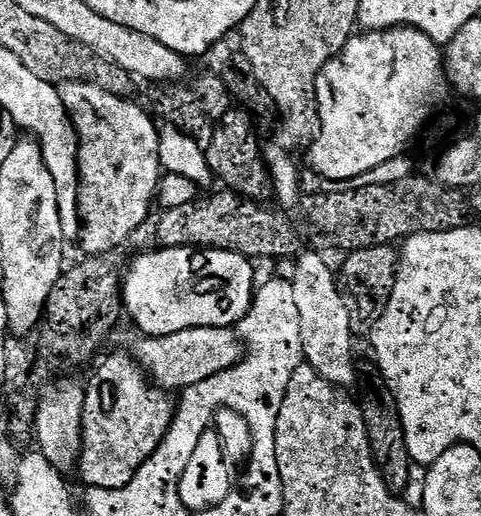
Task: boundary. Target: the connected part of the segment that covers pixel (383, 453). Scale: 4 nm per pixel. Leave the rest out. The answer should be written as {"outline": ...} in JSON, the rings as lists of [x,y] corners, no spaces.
{"outline":[[[361,360],[358,365],[358,385],[359,388],[364,388],[364,401],[362,397],[359,407],[364,416],[366,435],[370,439],[370,447],[376,465],[384,477],[384,482],[388,484],[388,490],[400,495],[405,492],[403,489],[407,487],[408,480],[412,477],[414,466],[406,451],[406,435],[402,427],[398,403],[386,383],[386,379],[380,374],[380,366],[371,360],[368,361]]]}

